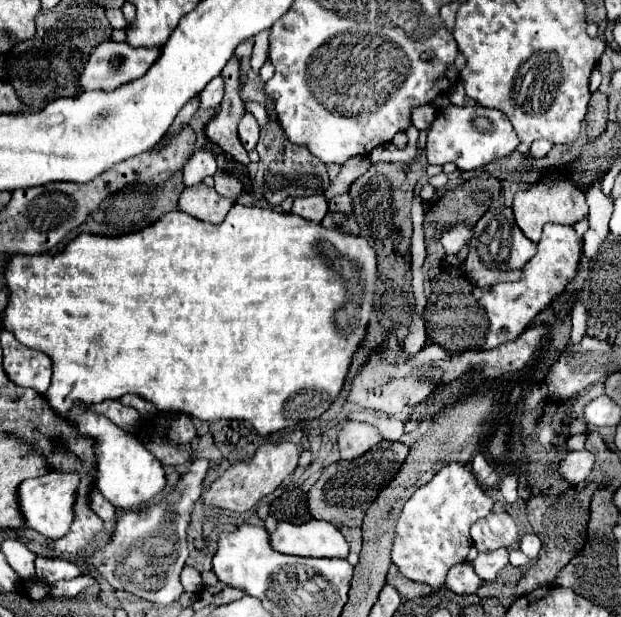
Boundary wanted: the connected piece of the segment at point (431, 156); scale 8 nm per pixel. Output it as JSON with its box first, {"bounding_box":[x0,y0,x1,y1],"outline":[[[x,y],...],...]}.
{"bounding_box":[427,106,519,172],"outline":[[[449,106],[437,112],[435,122],[427,130],[427,162],[429,164],[447,164],[453,162],[457,170],[467,172],[481,168],[493,160],[505,158],[515,152],[519,146],[519,136],[515,134],[509,118],[501,110],[485,106]]]}

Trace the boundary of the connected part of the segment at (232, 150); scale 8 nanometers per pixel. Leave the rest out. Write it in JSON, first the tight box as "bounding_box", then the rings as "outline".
{"bounding_box":[205,56,249,166],"outline":[[[233,56],[225,64],[221,76],[225,82],[225,96],[223,96],[223,102],[219,106],[217,116],[207,124],[205,132],[207,132],[211,142],[221,146],[223,152],[231,154],[237,162],[247,166],[249,156],[247,156],[247,150],[243,148],[243,144],[239,142],[239,136],[237,136],[237,122],[245,114],[243,100],[239,96],[239,58],[237,56]]]}

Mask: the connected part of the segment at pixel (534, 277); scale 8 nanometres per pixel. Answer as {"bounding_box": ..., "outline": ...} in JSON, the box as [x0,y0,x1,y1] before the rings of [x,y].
{"bounding_box":[479,224,583,350],"outline":[[[547,224],[543,228],[537,254],[523,268],[523,280],[495,284],[487,294],[481,296],[479,304],[485,310],[489,320],[489,330],[485,336],[483,350],[491,350],[505,342],[517,340],[527,330],[531,320],[541,310],[549,308],[553,300],[565,290],[565,286],[575,278],[581,252],[583,252],[583,238],[579,238],[571,226]]]}

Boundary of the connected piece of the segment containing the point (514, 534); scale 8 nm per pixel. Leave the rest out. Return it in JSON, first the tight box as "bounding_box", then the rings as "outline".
{"bounding_box":[471,514,519,552],"outline":[[[489,514],[471,528],[473,544],[479,552],[493,552],[499,548],[511,548],[519,542],[519,530],[509,514]]]}

